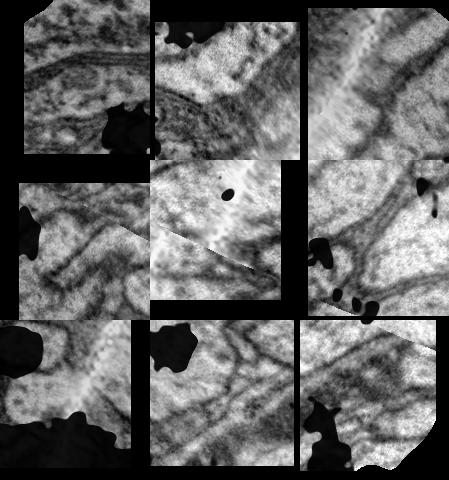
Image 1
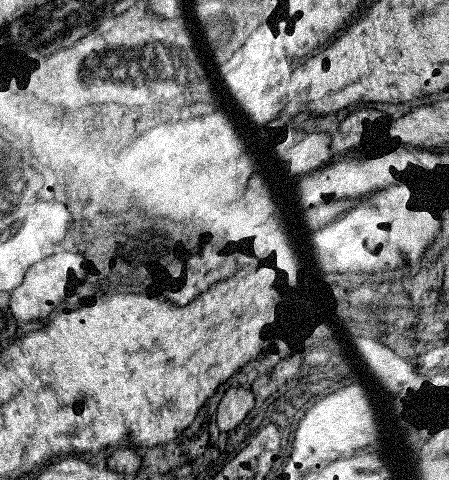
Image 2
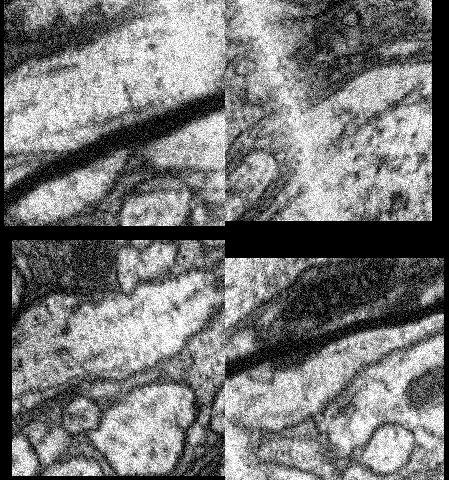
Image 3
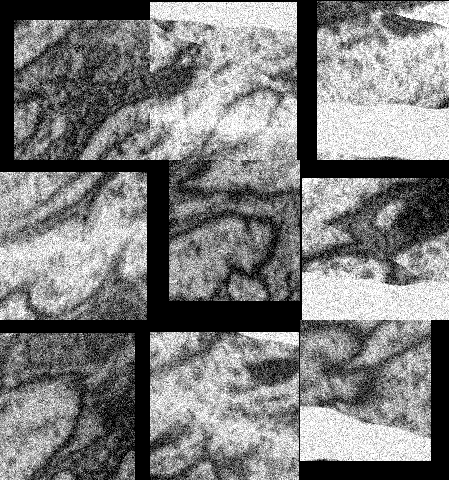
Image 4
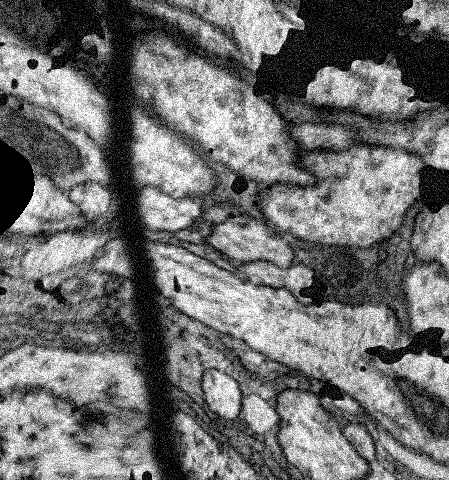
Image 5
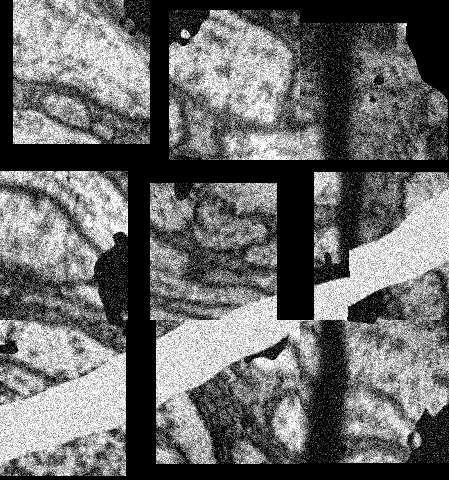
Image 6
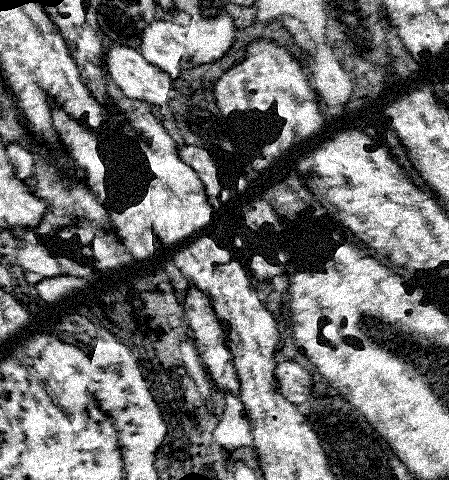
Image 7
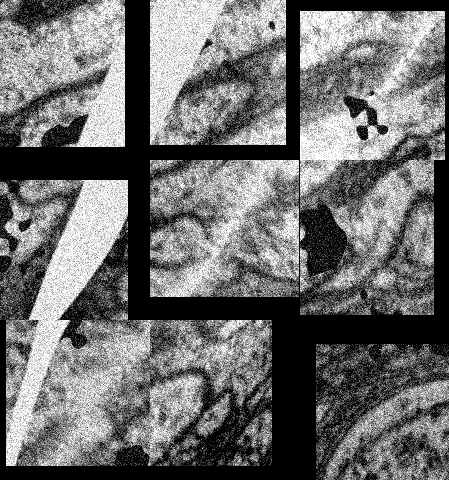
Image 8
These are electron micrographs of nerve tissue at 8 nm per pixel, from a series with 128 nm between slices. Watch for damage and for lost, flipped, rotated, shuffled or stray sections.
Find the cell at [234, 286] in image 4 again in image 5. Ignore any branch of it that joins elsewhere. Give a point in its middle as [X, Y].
[221, 396]

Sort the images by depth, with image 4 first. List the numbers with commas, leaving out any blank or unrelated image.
4, 8, 3, 5, 7, 1, 6, 2

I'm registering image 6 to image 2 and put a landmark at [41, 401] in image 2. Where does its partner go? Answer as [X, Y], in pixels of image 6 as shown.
[410, 374]

